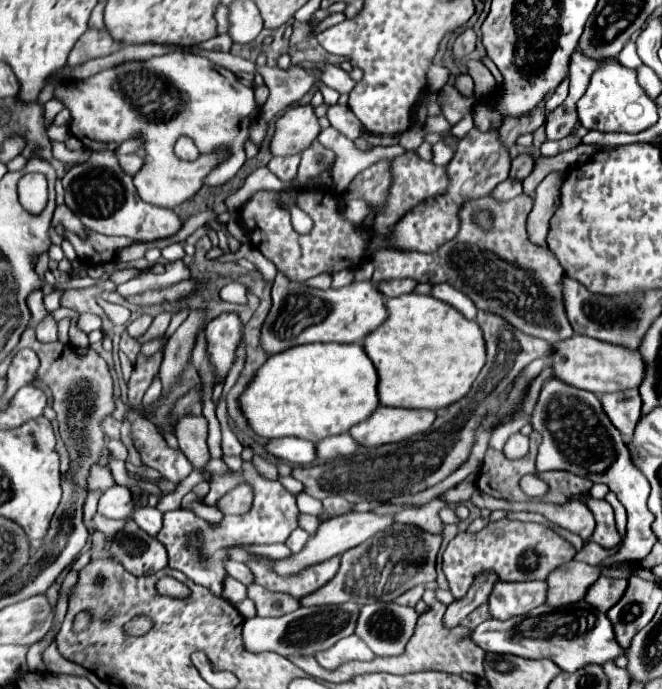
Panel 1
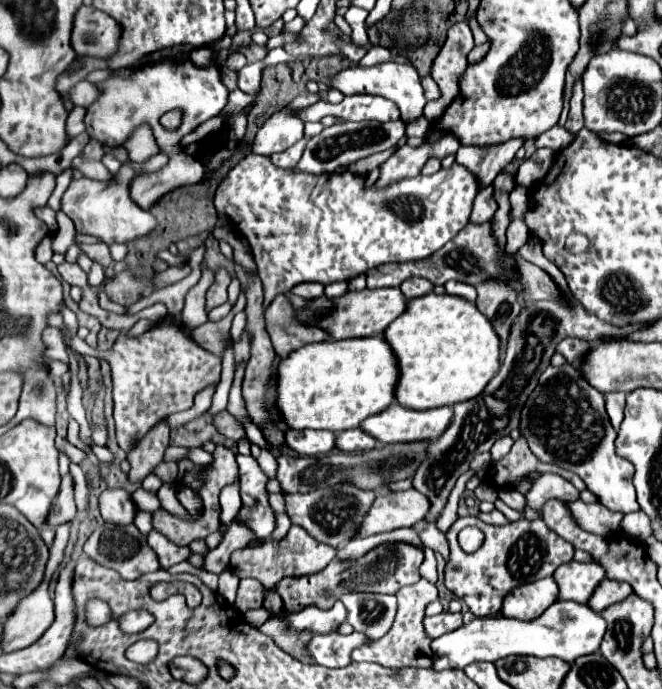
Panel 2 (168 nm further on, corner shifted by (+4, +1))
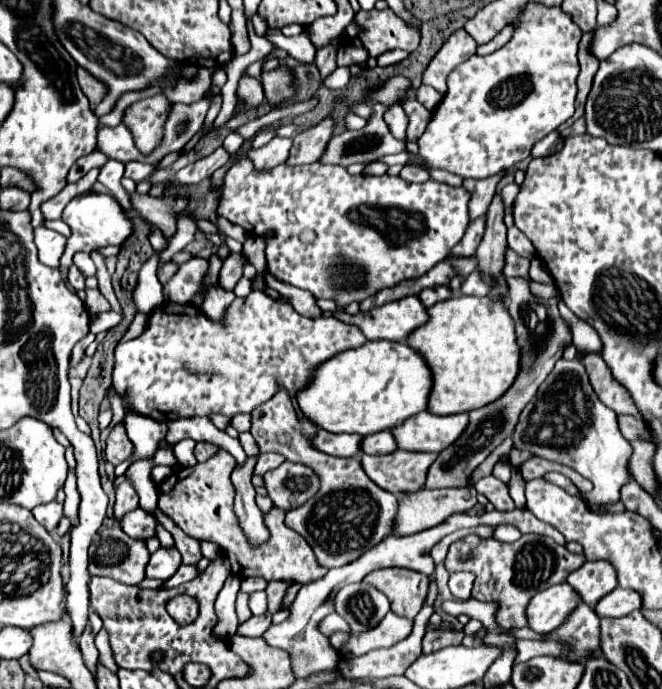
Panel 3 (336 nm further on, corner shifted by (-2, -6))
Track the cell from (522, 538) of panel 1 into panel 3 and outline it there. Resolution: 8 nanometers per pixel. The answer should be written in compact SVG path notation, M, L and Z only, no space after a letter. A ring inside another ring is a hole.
M468 534L450 546L444 564L446 568L468 568L474 572L476 582L472 588L472 598L498 604L496 620L500 628L520 628L526 626L524 610L530 598L540 590L566 582L566 576L580 568L584 560L586 558L582 554L572 554L562 544L556 544L552 538L540 534L524 534L514 544Z

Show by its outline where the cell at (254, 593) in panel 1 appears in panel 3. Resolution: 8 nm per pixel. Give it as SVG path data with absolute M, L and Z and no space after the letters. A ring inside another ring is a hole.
M240 592L240 594L238 594L236 614L238 614L238 620L240 620L240 622L244 622L244 620L248 620L248 618L252 616L252 610L250 610L250 606L248 606L248 598L250 598L250 594L246 594L246 592Z

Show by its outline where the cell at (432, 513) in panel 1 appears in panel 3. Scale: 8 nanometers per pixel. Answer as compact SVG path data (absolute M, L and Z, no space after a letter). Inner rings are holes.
M450 572L448 586L450 586L450 590L452 590L452 594L454 594L456 598L468 600L468 598L470 598L472 584L474 584L474 574L464 576L464 574L460 574L460 572Z

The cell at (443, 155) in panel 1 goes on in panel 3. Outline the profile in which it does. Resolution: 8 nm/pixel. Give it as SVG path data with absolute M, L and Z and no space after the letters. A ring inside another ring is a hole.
M404 166L400 172L400 178L408 180L408 182L426 182L430 180L430 172L424 168L412 168L412 166Z

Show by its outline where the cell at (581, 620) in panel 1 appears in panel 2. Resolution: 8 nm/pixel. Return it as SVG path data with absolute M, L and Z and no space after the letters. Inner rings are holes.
M558 599L552 603L542 617L532 621L516 621L498 617L476 617L468 625L446 633L432 641L432 667L434 671L464 669L476 661L498 661L510 655L532 655L532 657L556 657L566 663L574 663L576 657L596 653L606 631L606 621L584 603Z

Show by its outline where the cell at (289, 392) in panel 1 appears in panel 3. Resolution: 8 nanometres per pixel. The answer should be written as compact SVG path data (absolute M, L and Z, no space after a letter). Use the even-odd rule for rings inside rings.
M376 340L362 344L362 348L340 352L326 364L318 364L306 388L296 394L296 400L302 414L318 428L368 436L390 430L426 410L430 386L430 370L416 350L406 342Z

